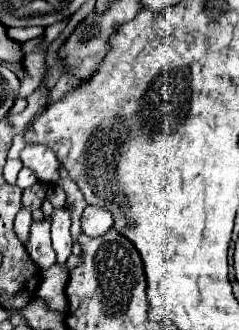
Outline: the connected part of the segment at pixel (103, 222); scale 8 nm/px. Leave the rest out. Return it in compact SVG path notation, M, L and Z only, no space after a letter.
M88 205L82 213L82 231L90 237L104 235L114 225L112 213L108 209L100 209L98 205Z

